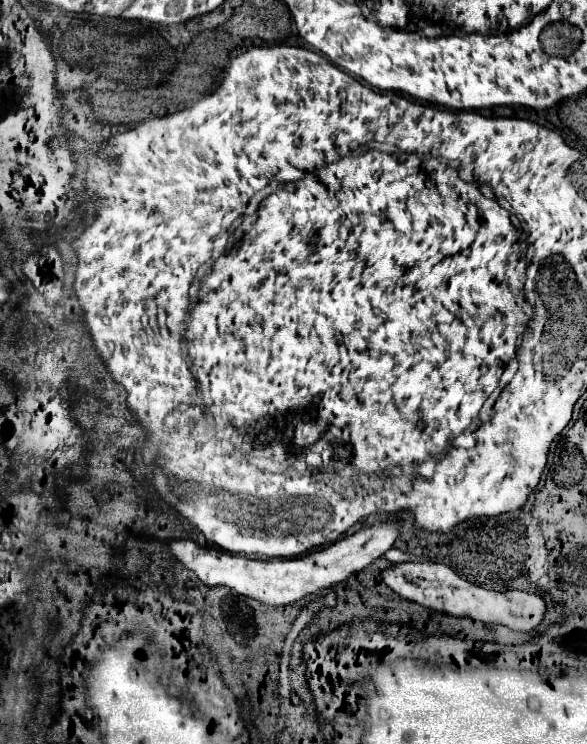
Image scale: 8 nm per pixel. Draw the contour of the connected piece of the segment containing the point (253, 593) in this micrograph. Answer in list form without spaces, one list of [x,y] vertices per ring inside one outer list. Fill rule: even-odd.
[[[384,522],[372,528],[364,528],[348,538],[342,538],[334,544],[330,544],[324,550],[310,552],[302,558],[292,560],[254,560],[246,556],[234,556],[216,548],[198,546],[192,540],[172,540],[168,542],[168,554],[174,562],[178,562],[182,568],[196,574],[198,580],[202,580],[206,586],[228,586],[236,590],[238,594],[244,594],[248,598],[254,598],[268,606],[286,606],[292,604],[308,594],[316,594],[320,590],[332,588],[338,582],[344,582],[350,574],[364,570],[368,564],[372,564],[376,558],[380,558],[392,542],[398,538],[396,524]]]

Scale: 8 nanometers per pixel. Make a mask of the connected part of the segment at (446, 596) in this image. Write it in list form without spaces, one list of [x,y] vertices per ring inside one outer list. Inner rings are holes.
[[[432,562],[396,564],[394,568],[384,570],[384,582],[402,598],[426,606],[434,612],[456,618],[470,618],[474,622],[484,622],[484,624],[502,624],[518,632],[536,630],[546,614],[546,602],[540,594],[518,592],[518,590],[508,590],[508,592],[484,590],[460,578],[454,570],[445,570],[444,564],[432,564]]]

